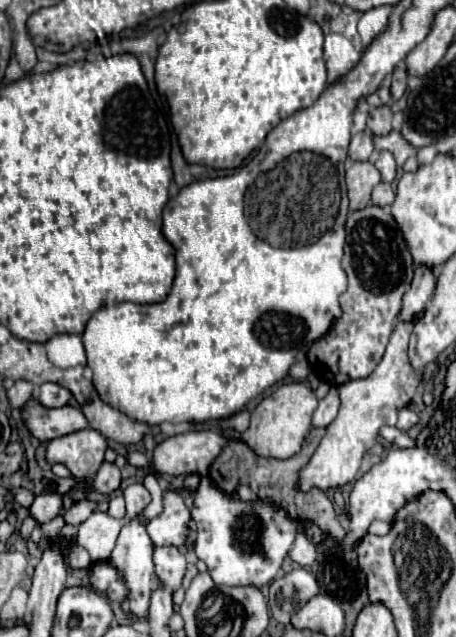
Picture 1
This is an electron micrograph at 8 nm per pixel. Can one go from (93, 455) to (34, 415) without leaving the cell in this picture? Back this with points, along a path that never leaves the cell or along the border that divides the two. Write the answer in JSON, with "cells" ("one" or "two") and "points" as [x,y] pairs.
{"cells":"two","points":[[45,445],[55,438],[60,438],[61,436],[71,434],[71,432],[77,432],[77,430],[84,430],[89,427]]}

